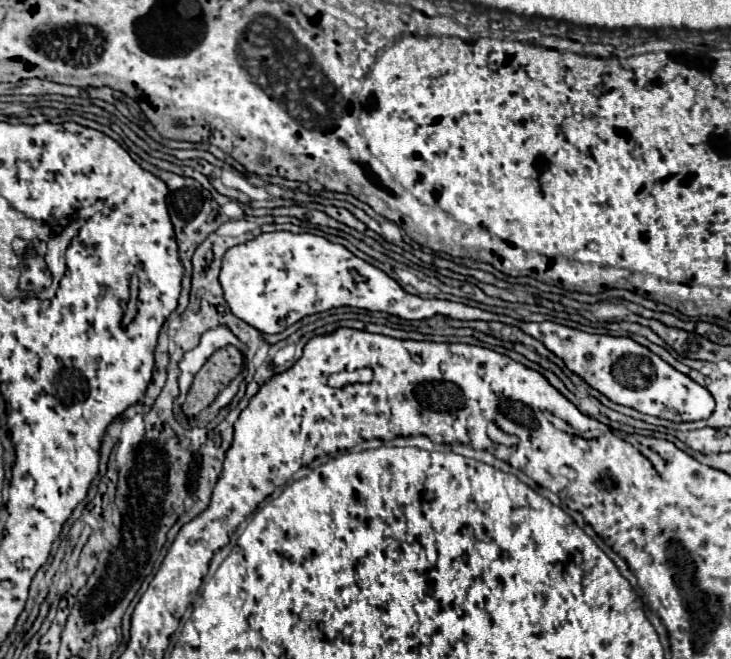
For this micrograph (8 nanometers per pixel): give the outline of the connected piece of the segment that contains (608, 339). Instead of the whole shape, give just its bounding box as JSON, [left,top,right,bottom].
[497,316,715,422]

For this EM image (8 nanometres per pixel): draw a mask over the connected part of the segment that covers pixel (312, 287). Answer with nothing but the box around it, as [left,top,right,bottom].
[219,232,491,334]

